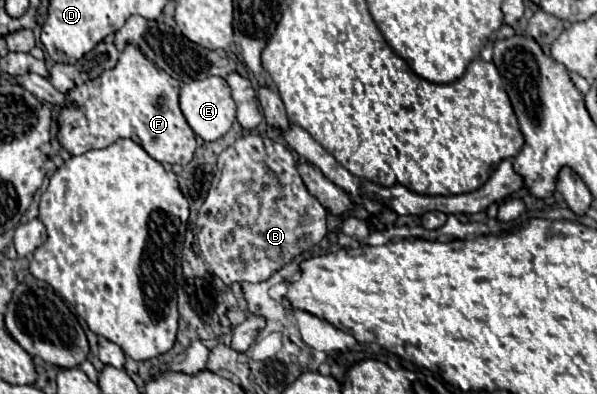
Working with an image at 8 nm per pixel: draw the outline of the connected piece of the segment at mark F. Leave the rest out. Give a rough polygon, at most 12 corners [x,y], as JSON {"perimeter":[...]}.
{"perimeter":[[136,45],[66,93],[58,139],[82,155],[130,137],[188,165],[180,83]]}

